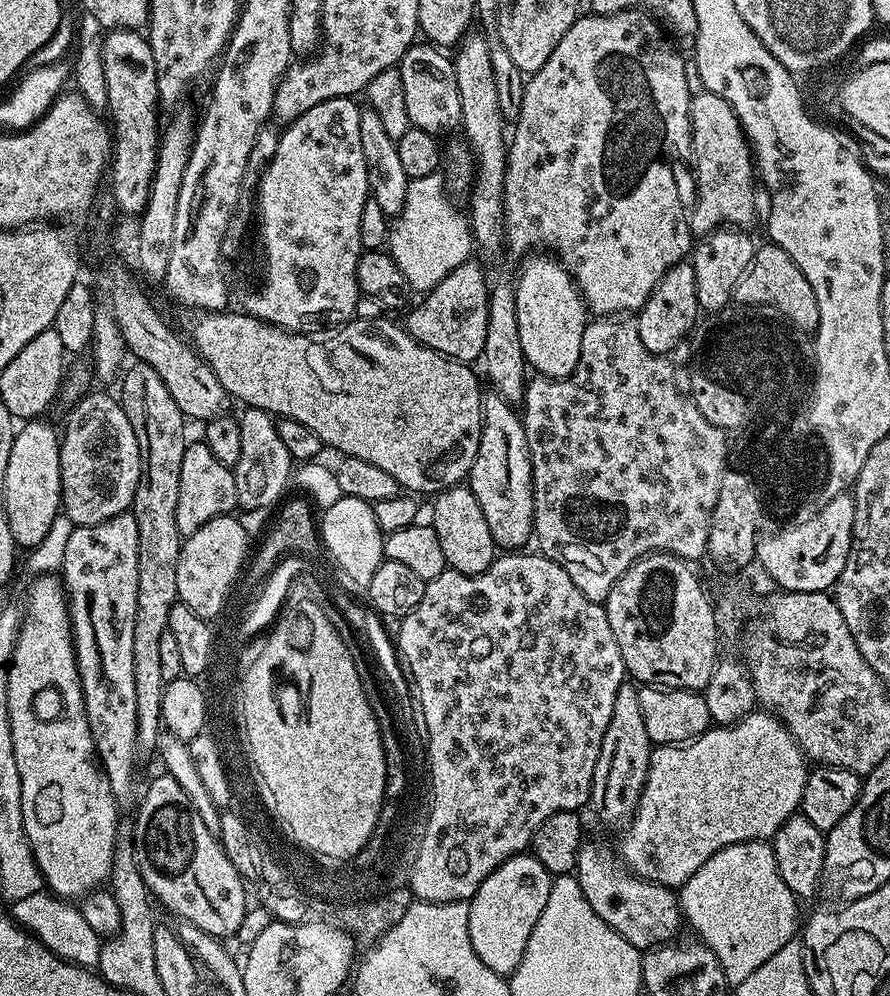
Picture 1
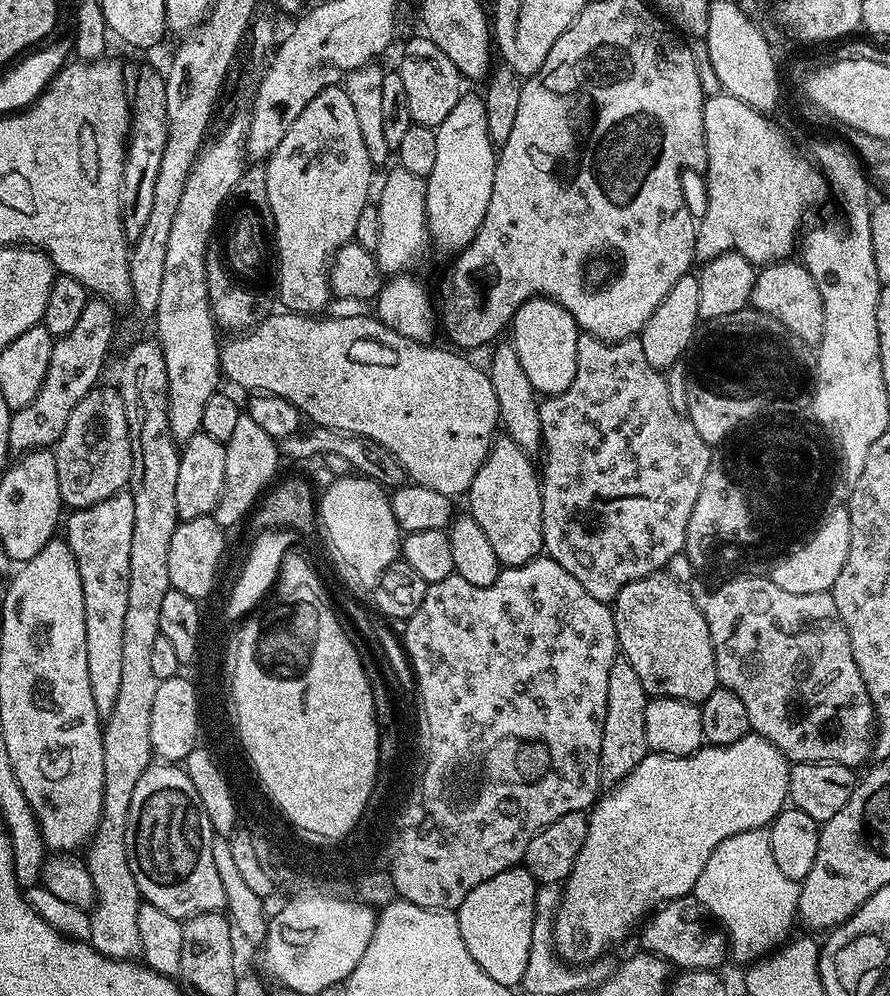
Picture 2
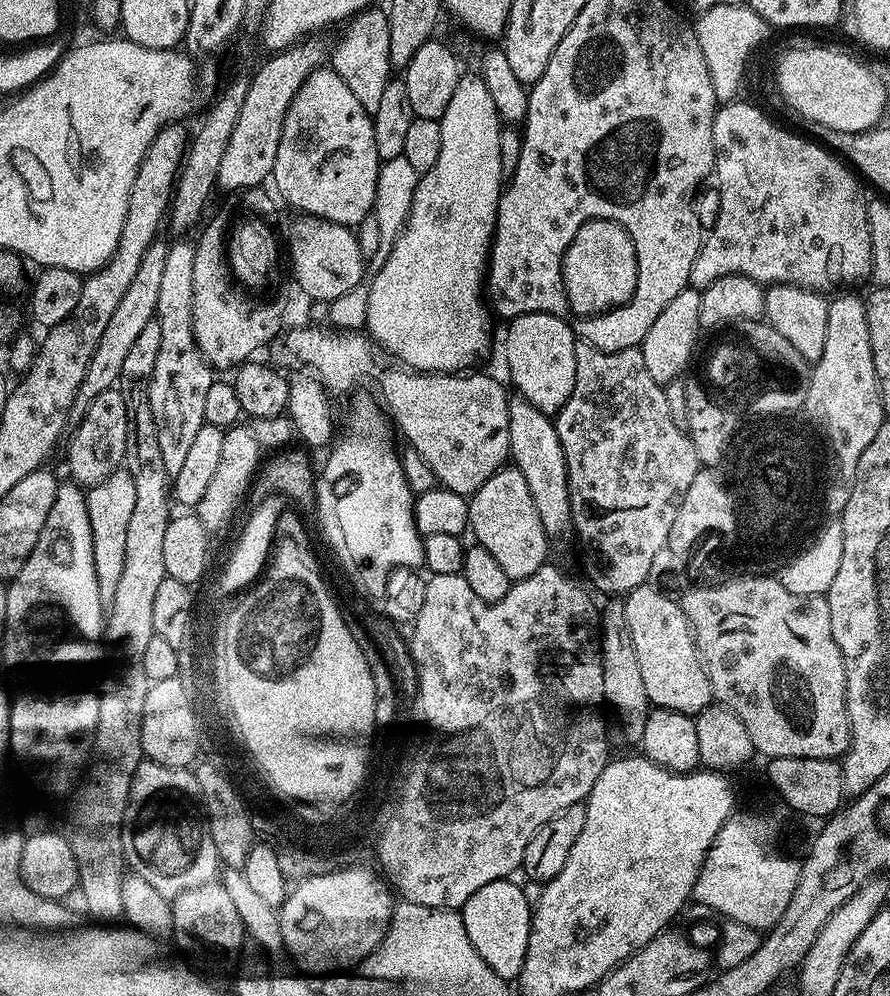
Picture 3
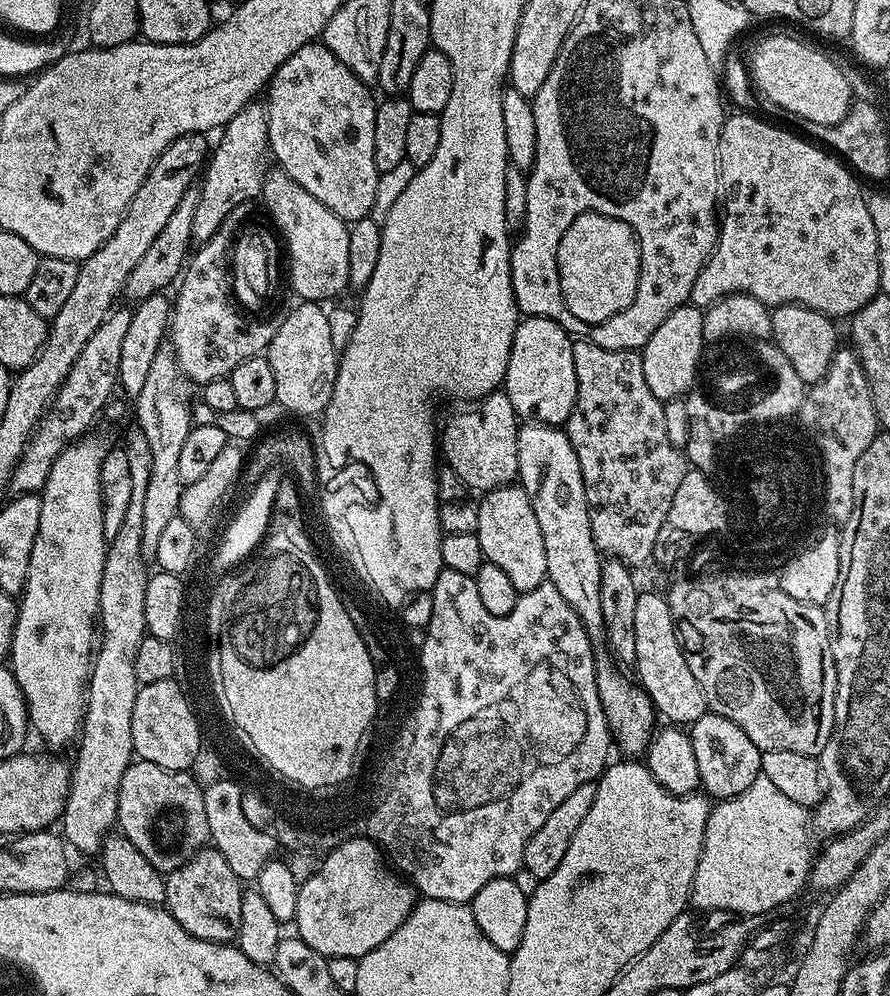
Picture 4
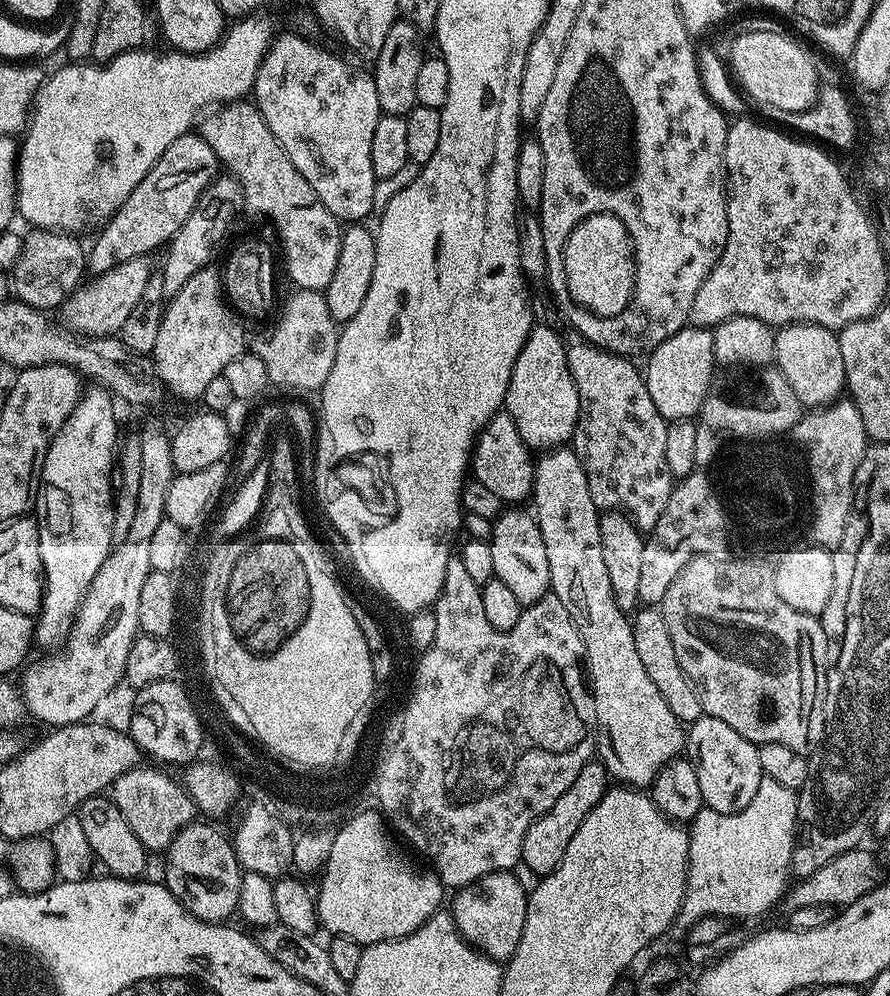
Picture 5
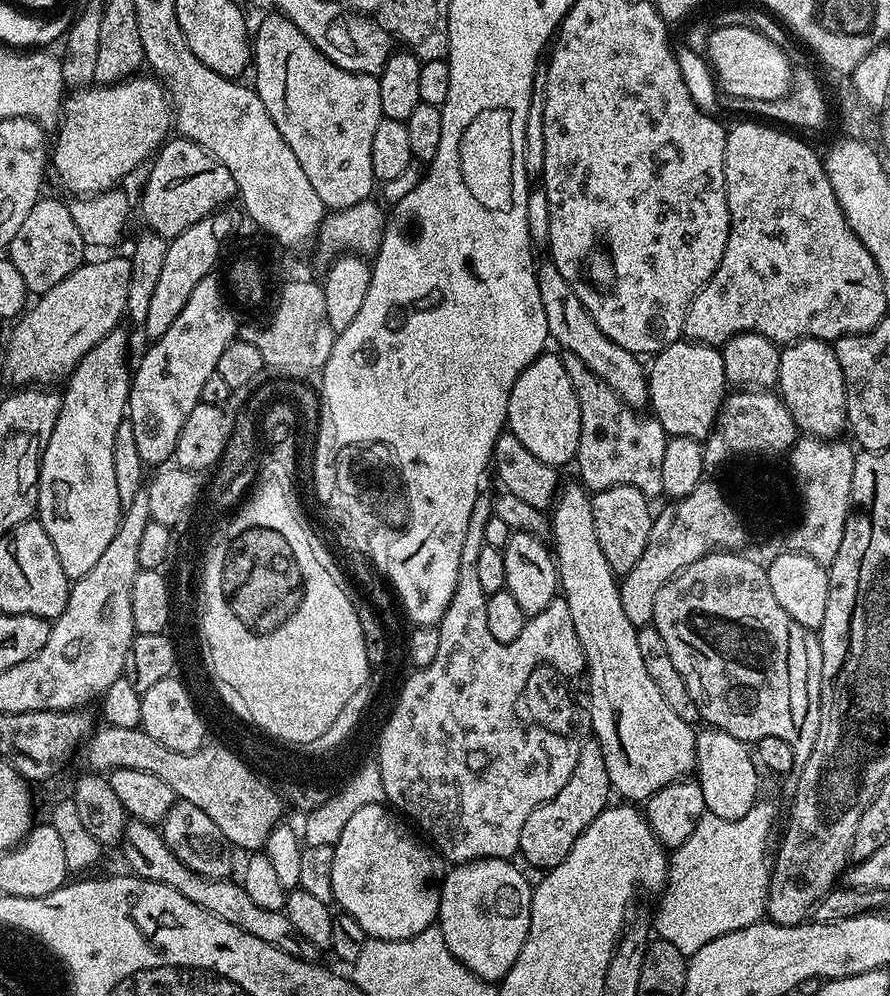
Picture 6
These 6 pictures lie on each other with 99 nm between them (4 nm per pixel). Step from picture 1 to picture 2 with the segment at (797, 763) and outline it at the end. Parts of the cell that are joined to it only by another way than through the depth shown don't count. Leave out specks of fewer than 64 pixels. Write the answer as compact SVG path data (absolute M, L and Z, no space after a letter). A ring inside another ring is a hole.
M755 734L738 738L738 742L702 747L692 756L663 756L661 752L649 752L626 774L624 780L615 786L609 787L587 813L588 829L586 830L586 842L582 842L582 850L578 850L578 858L574 862L574 870L570 870L568 879L562 885L560 905L556 911L555 918L552 919L550 939L557 956L572 966L587 966L599 961L603 957L600 955L611 944L616 944L619 940L626 939L628 931L632 927L635 929L645 917L655 912L661 904L664 904L667 900L677 900L683 896L693 895L698 882L698 874L702 874L707 860L710 859L710 854L717 846L722 842L726 842L726 838L730 838L734 834L742 834L755 828L767 829L771 825L772 819L784 811L789 803L789 767L790 761L788 757L782 755L778 750L778 746L774 746L766 738Z

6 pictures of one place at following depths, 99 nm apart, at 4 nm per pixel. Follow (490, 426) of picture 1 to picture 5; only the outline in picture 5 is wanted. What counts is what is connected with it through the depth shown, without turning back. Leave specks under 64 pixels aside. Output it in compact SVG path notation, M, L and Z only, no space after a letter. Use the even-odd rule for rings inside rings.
M520 506L509 507L492 521L490 555L494 557L495 579L502 581L514 593L521 606L527 606L549 595L552 583L542 530L538 530L535 515L522 509Z

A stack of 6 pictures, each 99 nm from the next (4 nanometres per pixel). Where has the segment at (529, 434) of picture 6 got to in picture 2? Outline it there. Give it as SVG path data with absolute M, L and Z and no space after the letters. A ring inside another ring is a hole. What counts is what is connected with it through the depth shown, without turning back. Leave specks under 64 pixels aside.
M533 296L514 314L511 332L510 343L518 354L518 362L522 362L522 370L526 370L530 386L534 386L541 397L562 394L562 390L566 390L566 386L574 382L581 331L562 305L549 300L547 296Z

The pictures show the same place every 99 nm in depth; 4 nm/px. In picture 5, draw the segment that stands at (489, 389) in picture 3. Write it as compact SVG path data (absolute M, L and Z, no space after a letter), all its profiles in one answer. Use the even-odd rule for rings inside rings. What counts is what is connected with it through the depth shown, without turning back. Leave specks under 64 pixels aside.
M501 410L496 413L494 418L490 418L488 425L477 436L476 447L470 453L470 472L475 480L482 482L482 486L486 486L486 490L492 491L493 494L498 494L498 498L509 505L519 505L531 497L534 474L536 473L534 456L523 438L518 434L518 430L514 426L514 418L510 418L507 410Z

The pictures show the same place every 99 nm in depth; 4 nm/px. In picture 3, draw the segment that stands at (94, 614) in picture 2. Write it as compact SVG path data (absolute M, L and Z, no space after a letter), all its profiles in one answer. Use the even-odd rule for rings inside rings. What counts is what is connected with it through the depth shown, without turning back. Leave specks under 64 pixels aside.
M126 466L116 468L104 481L89 487L86 492L86 510L90 514L90 534L94 540L94 574L98 576L98 594L101 601L110 602L118 590L122 565L126 562L126 534L130 514L137 500L134 478Z

